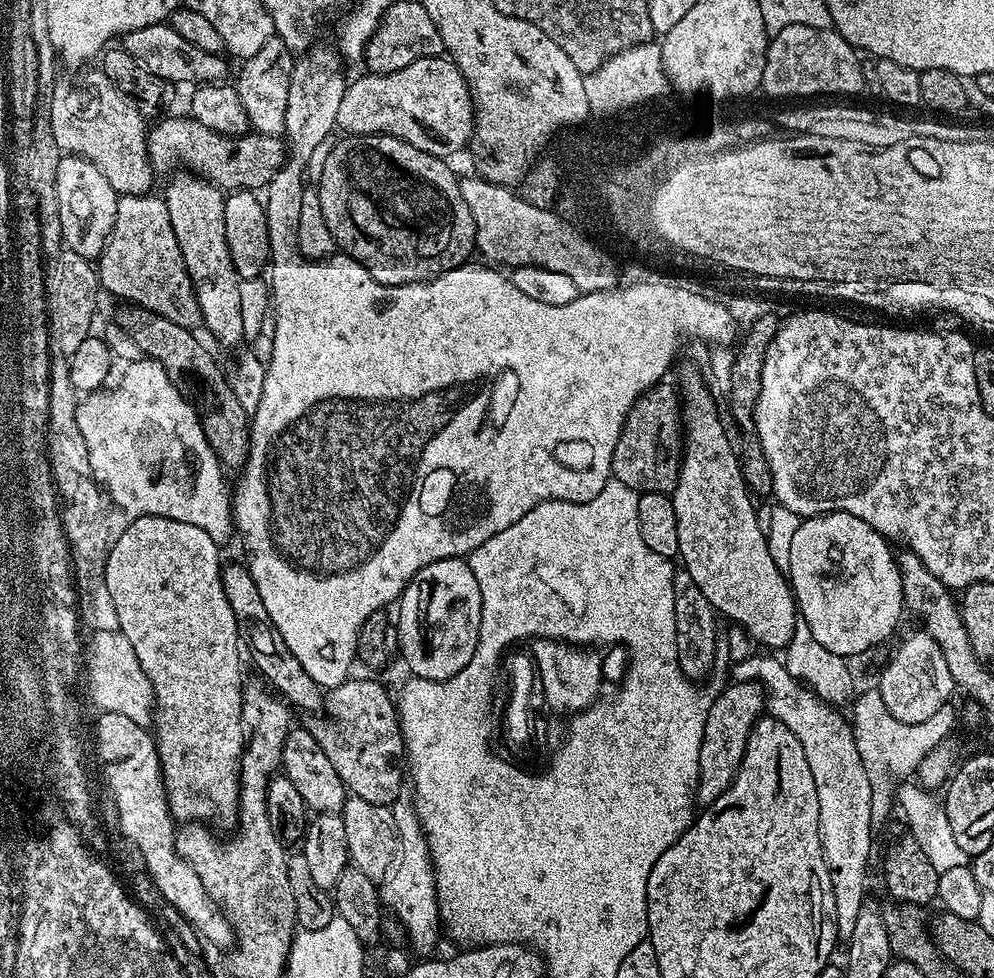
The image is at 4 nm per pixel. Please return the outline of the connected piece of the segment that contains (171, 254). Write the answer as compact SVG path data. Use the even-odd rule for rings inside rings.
M159 195L120 196L118 214L114 218L114 230L98 257L99 287L117 296L117 301L136 304L151 312L162 314L162 318L170 318L170 322L178 322L178 326L193 330L201 327L200 307L194 294L194 286L190 282L190 274L186 270L186 262L182 260L182 250L178 250L178 238L174 238L174 226L170 226L170 214L166 214L166 206Z

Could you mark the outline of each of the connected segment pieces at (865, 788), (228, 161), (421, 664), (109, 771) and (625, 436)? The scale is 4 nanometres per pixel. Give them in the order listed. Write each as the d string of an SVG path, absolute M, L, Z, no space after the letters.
M753 654L746 658L744 661L733 663L732 677L733 681L738 680L755 680L759 682L767 696L766 708L767 711L778 722L782 722L786 726L790 726L790 734L794 734L794 738L798 738L798 742L802 742L802 751L806 753L806 763L810 766L810 774L814 774L814 790L818 790L818 830L820 831L820 841L822 842L822 854L824 855L824 861L826 862L826 870L830 874L830 886L834 890L834 910L836 911L836 935L841 941L847 942L847 940L854 934L854 922L858 922L858 910L862 910L862 902L866 899L866 892L864 887L868 884L868 859L872 856L872 839L874 839L874 833L872 831L872 823L870 822L870 798L872 797L872 791L870 790L870 778L866 778L866 770L862 766L862 758L858 754L858 746L856 745L856 739L852 733L851 723L847 719L844 720L839 716L840 712L837 711L832 704L820 699L811 687L807 687L800 683L799 680L795 680L790 676L789 670L784 665L783 659L774 657L772 654L764 654L768 656L759 656L759 654Z
M172 115L157 119L153 123L156 125L147 129L148 157L153 173L172 174L182 167L221 190L264 190L276 171L284 165L286 144L281 137L259 134L223 136L202 126L202 122L192 119L191 115Z
M446 558L430 562L430 566L418 570L418 574L414 574L412 581L404 587L398 601L400 613L394 616L394 640L400 643L400 652L408 663L409 673L427 680L448 680L467 666L478 646L483 605L478 578L474 578L474 570L470 570L467 559Z
M100 712L97 717L94 752L108 763L104 772L112 787L112 800L116 803L120 828L125 838L140 851L137 852L139 859L143 860L164 903L174 905L205 941L208 939L214 947L227 949L234 940L232 925L208 897L195 870L176 853L178 832L172 829L174 821L172 811L168 809L164 781L160 778L160 759L156 753L153 733L143 724L130 722L130 718L123 714Z
M661 382L650 391L643 392L636 405L630 410L626 422L622 426L622 434L618 438L618 446L614 446L612 459L612 476L635 492L675 493L681 483L682 476L676 473L676 456L680 456L680 440L676 440L676 396L672 396L672 382Z

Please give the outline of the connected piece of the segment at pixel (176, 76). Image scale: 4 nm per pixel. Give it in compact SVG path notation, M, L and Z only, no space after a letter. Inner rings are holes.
M168 22L125 32L122 47L126 54L138 58L138 62L142 62L142 66L146 66L150 74L158 74L158 78L166 78L177 86L183 85L183 80L192 80L193 85L198 85L215 84L229 79L228 64L223 60L225 57L221 53L198 50L198 46L186 42L182 34L178 34L178 30L174 30Z

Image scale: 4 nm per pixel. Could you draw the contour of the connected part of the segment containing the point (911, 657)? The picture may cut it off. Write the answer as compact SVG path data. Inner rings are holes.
M924 630L908 636L896 648L896 653L888 660L884 673L880 676L878 691L886 702L890 714L903 724L921 724L930 719L944 704L953 699L954 685L949 667L943 657L938 642Z

